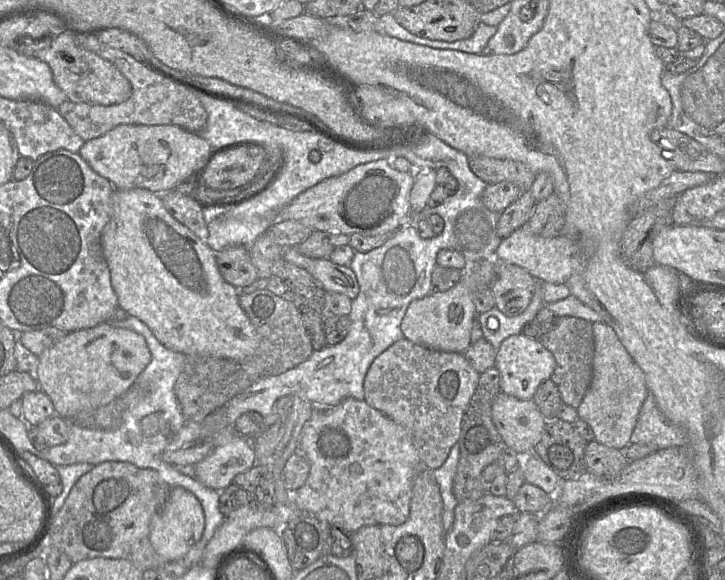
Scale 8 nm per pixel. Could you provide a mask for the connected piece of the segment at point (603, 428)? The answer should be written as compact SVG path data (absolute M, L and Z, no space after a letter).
M594 322L592 327L595 344L593 376L577 408L578 418L591 426L598 443L624 449L630 443L640 409L648 394L645 374L611 326Z

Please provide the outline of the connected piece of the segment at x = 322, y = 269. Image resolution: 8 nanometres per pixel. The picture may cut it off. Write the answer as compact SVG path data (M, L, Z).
M313 259L307 270L327 292L346 295L353 300L359 293L355 273L347 266L341 266L328 259Z

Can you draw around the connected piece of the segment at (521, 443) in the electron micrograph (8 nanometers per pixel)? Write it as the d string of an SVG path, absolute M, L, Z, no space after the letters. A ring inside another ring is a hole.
M500 392L492 403L492 422L506 447L530 454L547 420L533 400L520 400Z

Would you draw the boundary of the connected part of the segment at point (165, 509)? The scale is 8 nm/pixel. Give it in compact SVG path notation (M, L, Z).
M181 486L169 490L163 507L153 516L150 524L150 542L163 563L185 556L201 540L205 529L205 515L201 503L190 491Z

